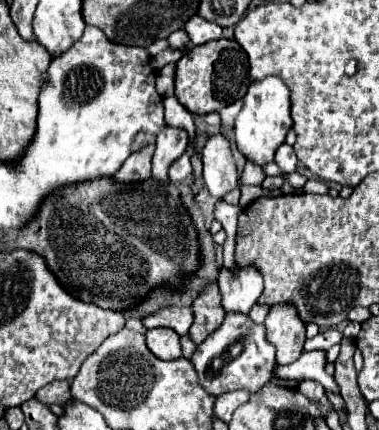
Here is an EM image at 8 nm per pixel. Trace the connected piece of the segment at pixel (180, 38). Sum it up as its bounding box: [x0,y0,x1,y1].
[168,30,190,52]

